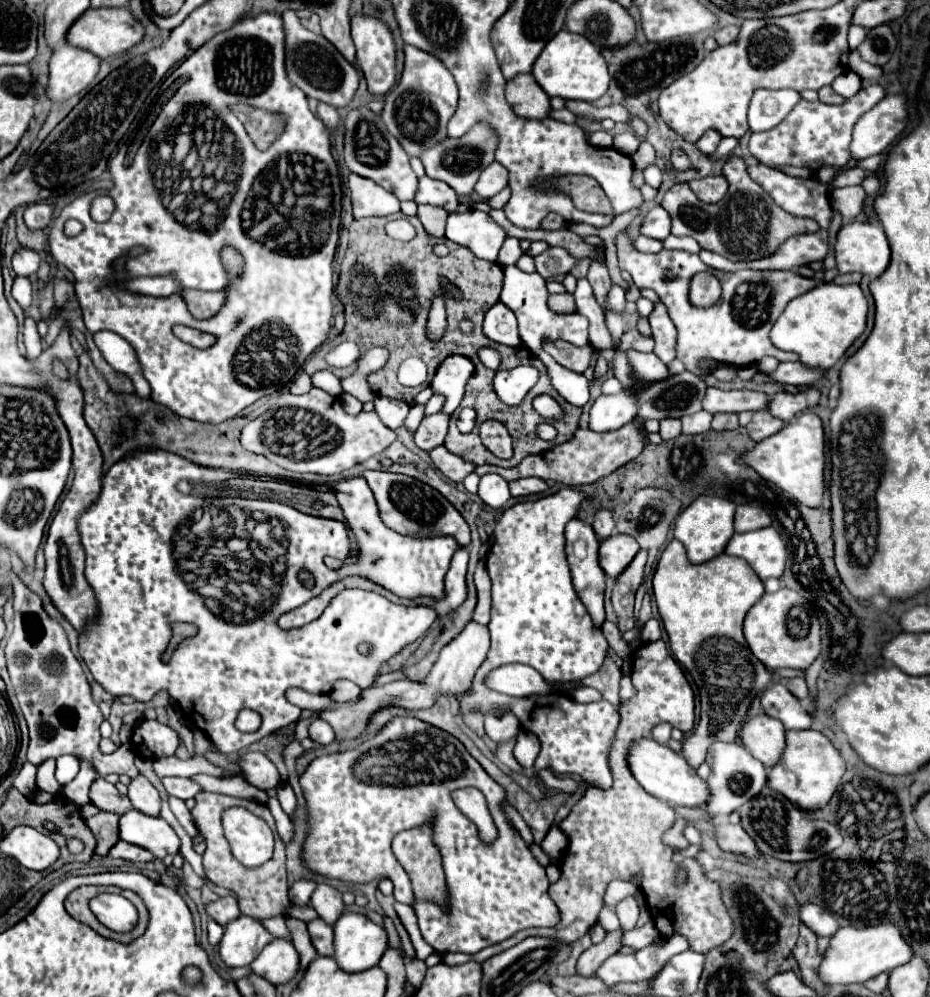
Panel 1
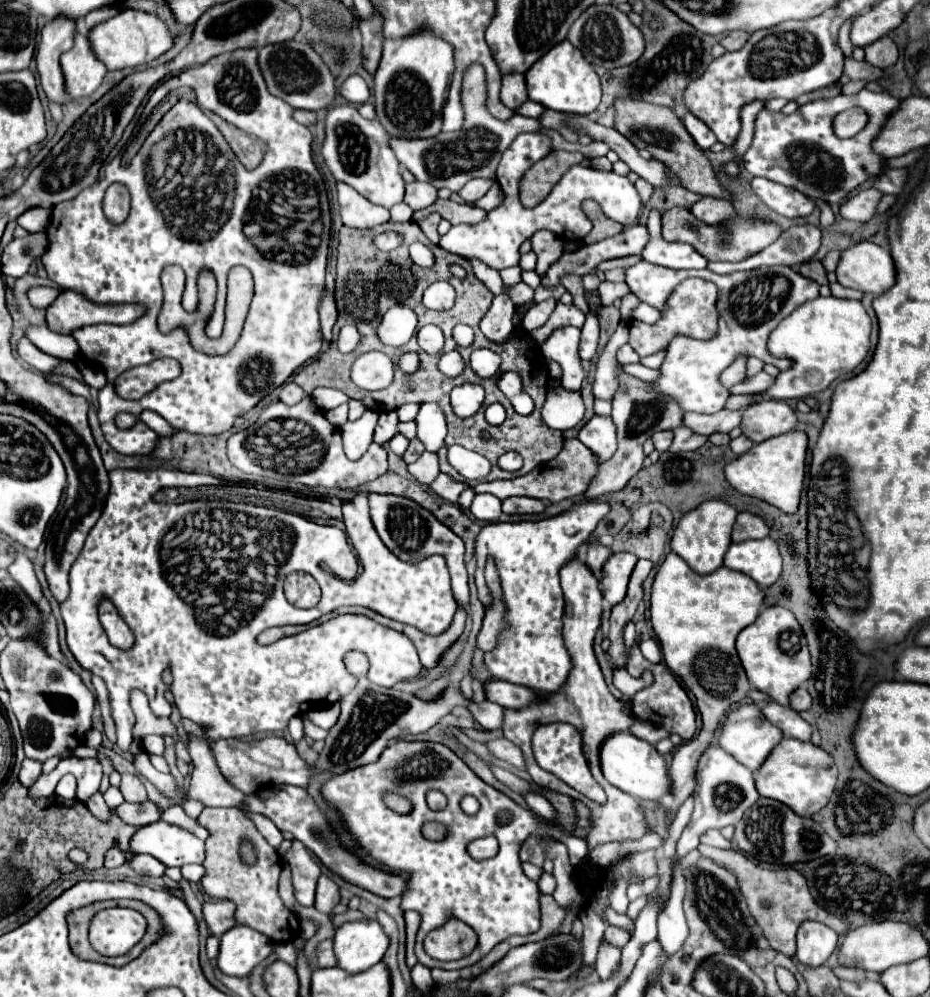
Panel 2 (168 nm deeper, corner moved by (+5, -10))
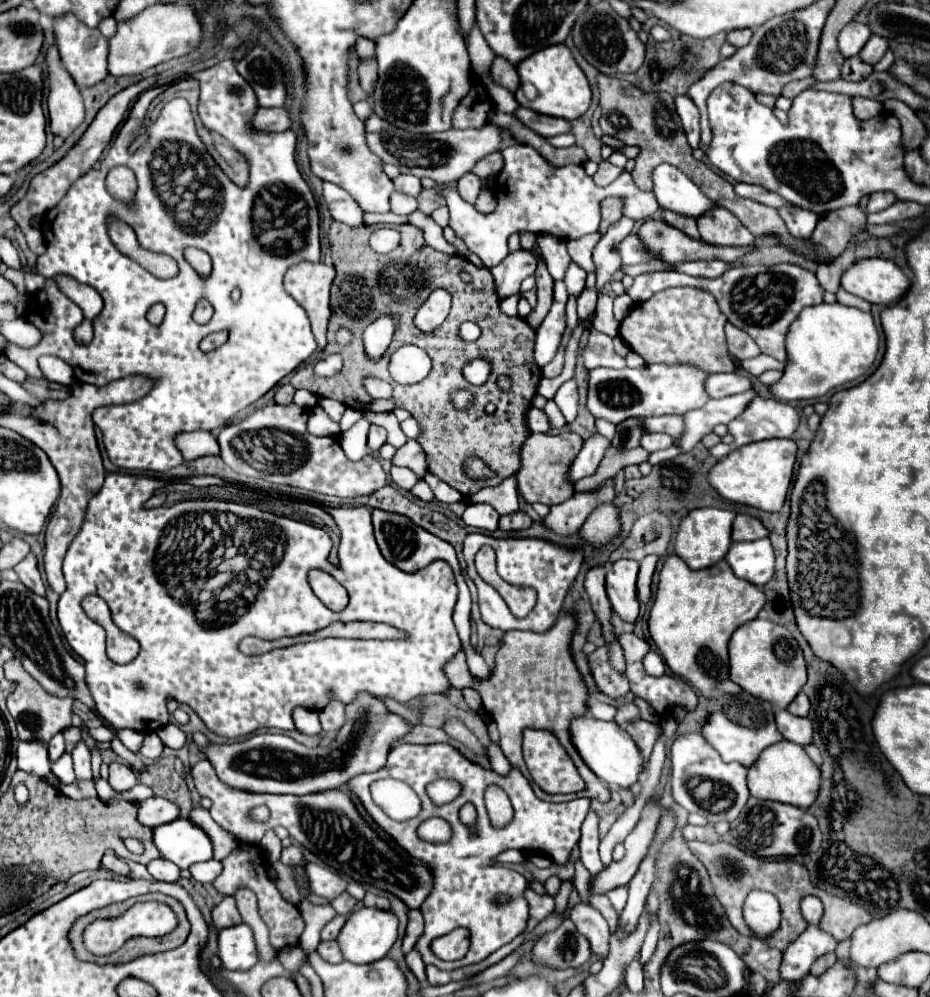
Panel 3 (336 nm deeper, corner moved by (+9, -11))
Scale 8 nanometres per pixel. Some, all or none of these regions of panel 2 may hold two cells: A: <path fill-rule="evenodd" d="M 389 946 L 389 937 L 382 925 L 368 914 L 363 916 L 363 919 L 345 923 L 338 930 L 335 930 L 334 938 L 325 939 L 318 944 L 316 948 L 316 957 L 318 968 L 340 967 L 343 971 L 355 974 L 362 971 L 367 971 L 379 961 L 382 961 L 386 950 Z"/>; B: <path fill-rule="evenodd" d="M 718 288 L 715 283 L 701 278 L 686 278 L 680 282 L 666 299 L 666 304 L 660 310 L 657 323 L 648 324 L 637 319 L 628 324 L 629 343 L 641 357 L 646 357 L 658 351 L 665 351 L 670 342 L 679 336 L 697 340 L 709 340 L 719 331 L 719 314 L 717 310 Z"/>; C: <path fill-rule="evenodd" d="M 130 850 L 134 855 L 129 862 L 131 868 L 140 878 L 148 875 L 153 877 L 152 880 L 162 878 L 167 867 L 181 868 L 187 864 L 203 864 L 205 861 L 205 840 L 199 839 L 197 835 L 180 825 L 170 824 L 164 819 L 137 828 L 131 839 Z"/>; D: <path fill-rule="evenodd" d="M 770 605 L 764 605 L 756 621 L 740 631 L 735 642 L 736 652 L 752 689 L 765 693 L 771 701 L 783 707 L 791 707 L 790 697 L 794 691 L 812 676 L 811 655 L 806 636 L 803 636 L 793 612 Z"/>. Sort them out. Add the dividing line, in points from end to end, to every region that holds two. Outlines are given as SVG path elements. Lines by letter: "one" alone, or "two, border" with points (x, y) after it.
A: two, border (333, 938), (332, 948), (337, 966)
B: one
C: two, border (133, 854), (151, 854), (166, 867)
D: one

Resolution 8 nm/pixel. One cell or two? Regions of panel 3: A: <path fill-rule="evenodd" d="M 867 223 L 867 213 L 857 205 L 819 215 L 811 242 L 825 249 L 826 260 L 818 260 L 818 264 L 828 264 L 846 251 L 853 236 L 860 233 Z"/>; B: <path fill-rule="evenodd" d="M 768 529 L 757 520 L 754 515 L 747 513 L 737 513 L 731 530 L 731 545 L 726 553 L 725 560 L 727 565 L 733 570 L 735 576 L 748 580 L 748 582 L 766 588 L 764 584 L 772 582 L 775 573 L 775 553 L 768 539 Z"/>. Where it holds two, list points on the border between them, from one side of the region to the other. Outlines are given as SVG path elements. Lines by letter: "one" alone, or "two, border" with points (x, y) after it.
A: one
B: two, border (766, 537), (748, 540), (731, 541)

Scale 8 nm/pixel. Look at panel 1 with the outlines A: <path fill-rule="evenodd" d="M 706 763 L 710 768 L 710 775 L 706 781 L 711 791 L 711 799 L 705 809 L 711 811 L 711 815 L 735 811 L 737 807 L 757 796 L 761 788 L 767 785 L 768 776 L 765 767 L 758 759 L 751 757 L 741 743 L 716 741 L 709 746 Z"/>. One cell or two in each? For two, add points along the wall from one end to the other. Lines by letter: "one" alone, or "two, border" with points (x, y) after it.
A: one

